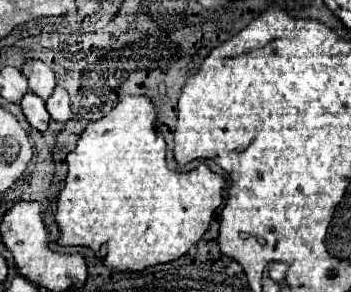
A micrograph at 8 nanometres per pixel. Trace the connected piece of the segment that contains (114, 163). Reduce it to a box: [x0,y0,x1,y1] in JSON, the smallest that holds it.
[55,96,225,272]

